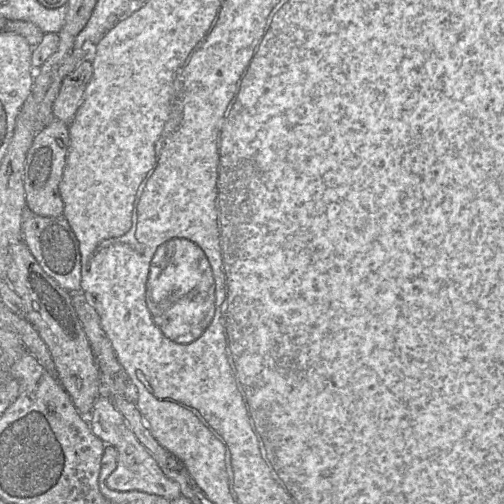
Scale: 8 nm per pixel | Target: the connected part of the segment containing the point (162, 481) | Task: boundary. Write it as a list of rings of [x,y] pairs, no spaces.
[[[100,395],[97,398],[87,420],[92,432],[106,445],[112,445],[118,451],[117,466],[107,478],[107,486],[110,489],[146,492],[164,497],[169,501],[173,501],[182,495],[179,484],[162,472],[156,460],[139,442],[124,416],[114,407],[109,397]]]

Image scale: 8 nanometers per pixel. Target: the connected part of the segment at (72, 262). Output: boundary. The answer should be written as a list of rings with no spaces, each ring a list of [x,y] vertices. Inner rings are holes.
[[[26,207],[21,226],[22,240],[42,270],[69,293],[82,290],[82,265],[79,243],[65,217],[39,216]]]

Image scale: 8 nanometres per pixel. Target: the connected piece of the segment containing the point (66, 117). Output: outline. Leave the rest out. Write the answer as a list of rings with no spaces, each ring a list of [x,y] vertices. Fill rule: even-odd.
[[[85,58],[62,80],[59,93],[53,103],[53,118],[69,126],[83,101],[85,89],[92,74],[93,66],[91,59]]]

